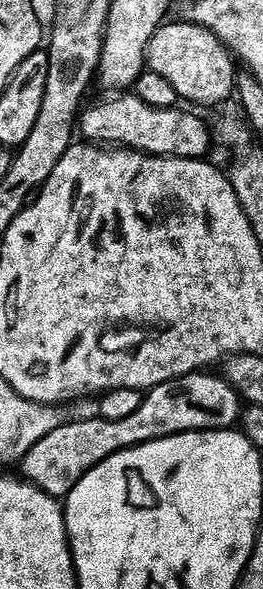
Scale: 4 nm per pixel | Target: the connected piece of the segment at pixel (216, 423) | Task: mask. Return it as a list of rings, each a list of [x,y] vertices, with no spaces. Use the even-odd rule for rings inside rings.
[[[194,370],[192,374],[182,374],[150,387],[136,410],[122,420],[92,416],[61,423],[37,440],[19,459],[17,466],[23,469],[20,470],[22,477],[47,494],[62,499],[71,491],[73,484],[77,484],[77,480],[93,468],[93,464],[105,460],[105,456],[113,452],[186,430],[226,430],[234,427],[241,413],[239,393],[218,373],[207,373],[211,372]]]

